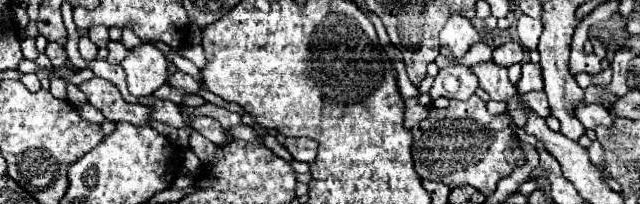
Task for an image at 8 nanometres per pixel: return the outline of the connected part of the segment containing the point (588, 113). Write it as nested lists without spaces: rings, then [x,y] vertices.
[[[576,103],[576,117],[584,125],[584,129],[596,129],[598,125],[610,127],[612,125],[612,115],[606,111],[604,105],[582,105]]]

